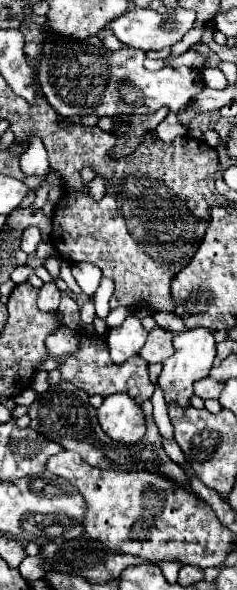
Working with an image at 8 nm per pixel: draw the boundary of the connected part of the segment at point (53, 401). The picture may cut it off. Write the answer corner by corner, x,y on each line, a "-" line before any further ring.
60,382
56,386
50,386
44,394
38,394
38,398
28,408
28,414
32,418
30,428
34,428
38,434
46,436
48,440
54,440
62,444
64,450
78,452
90,466
98,466
100,470
150,470
164,476
170,476
178,484
184,484
190,488
188,478
184,470
172,462
160,442
158,426
152,422
152,428
148,434
136,442
136,446
112,446
114,440
106,436
98,424
98,410
88,402
88,394
80,388
76,388
70,382

